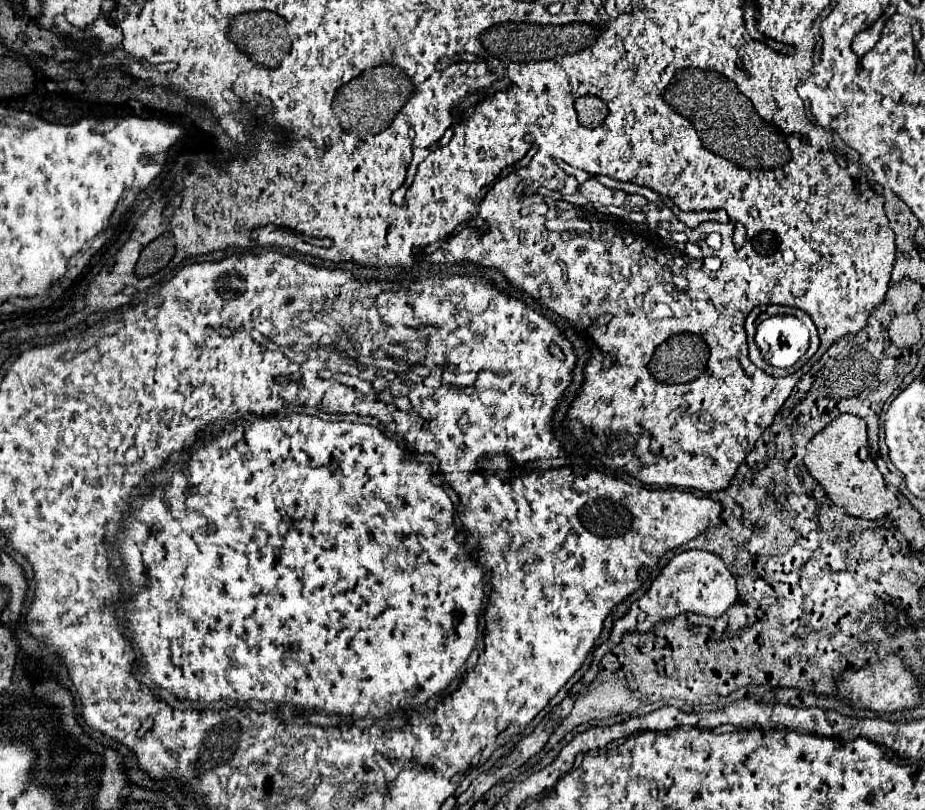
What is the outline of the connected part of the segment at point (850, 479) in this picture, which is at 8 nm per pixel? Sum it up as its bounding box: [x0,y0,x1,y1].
[803,415,897,519]

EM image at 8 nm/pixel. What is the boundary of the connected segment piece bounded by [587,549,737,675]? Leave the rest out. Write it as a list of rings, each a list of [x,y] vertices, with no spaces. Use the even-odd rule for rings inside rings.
[[[685,551],[681,555],[675,555],[659,573],[659,577],[651,583],[649,591],[637,599],[629,611],[621,617],[621,619],[615,619],[613,623],[613,629],[611,629],[611,635],[609,639],[599,645],[593,653],[593,661],[591,661],[591,669],[587,671],[587,675],[593,675],[597,673],[599,669],[599,661],[601,657],[621,641],[621,635],[625,631],[649,631],[653,629],[659,621],[663,619],[669,619],[669,617],[675,617],[679,613],[687,613],[687,611],[693,611],[693,613],[701,613],[701,615],[709,615],[709,617],[719,617],[727,611],[729,605],[733,605],[737,599],[737,587],[735,587],[735,577],[731,575],[731,571],[727,569],[727,565],[723,563],[723,559],[715,553],[709,553],[709,551]],[[639,611],[645,611],[647,617],[645,621],[637,621],[637,613]]]

